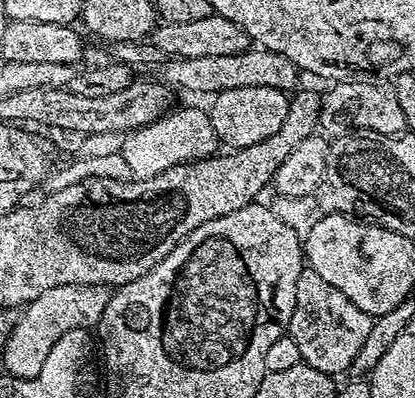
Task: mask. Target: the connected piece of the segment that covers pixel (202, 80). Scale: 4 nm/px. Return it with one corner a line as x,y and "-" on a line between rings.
250,49
243,53
233,53
227,57
191,57
190,59
174,59
160,68
160,82
170,88
182,87
185,91
198,91
201,95
212,97
218,91
227,89
251,89
266,87
279,89
286,93
298,90
297,75
299,69
283,53
275,53
264,49

